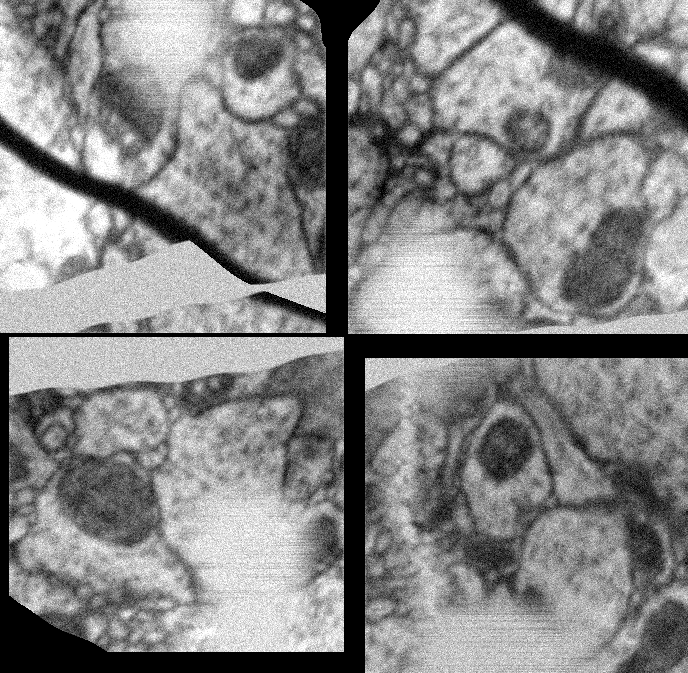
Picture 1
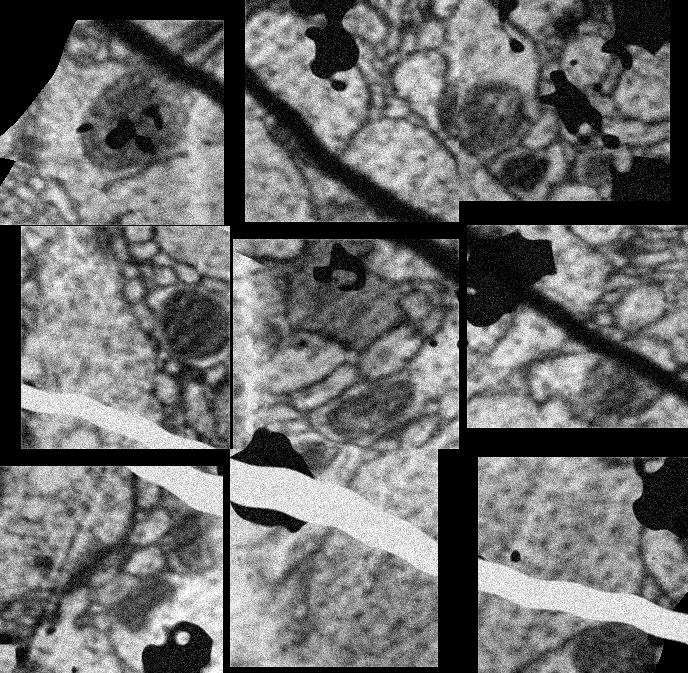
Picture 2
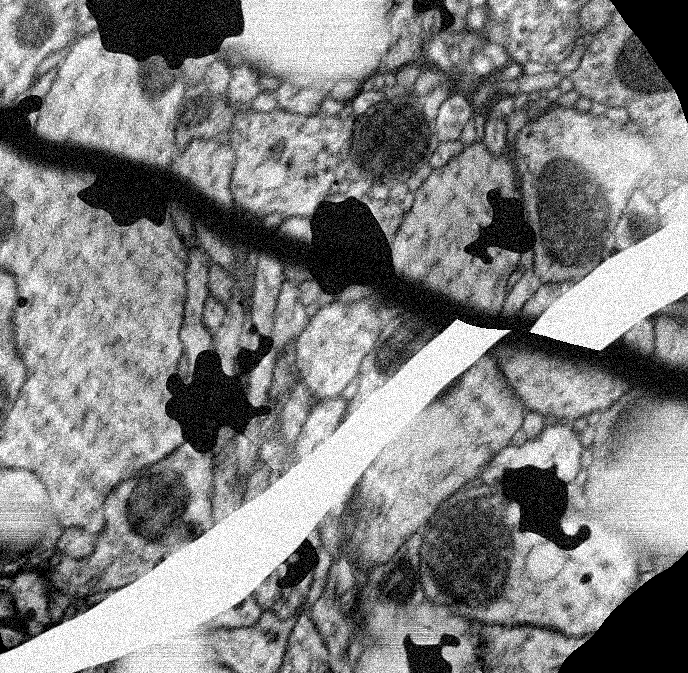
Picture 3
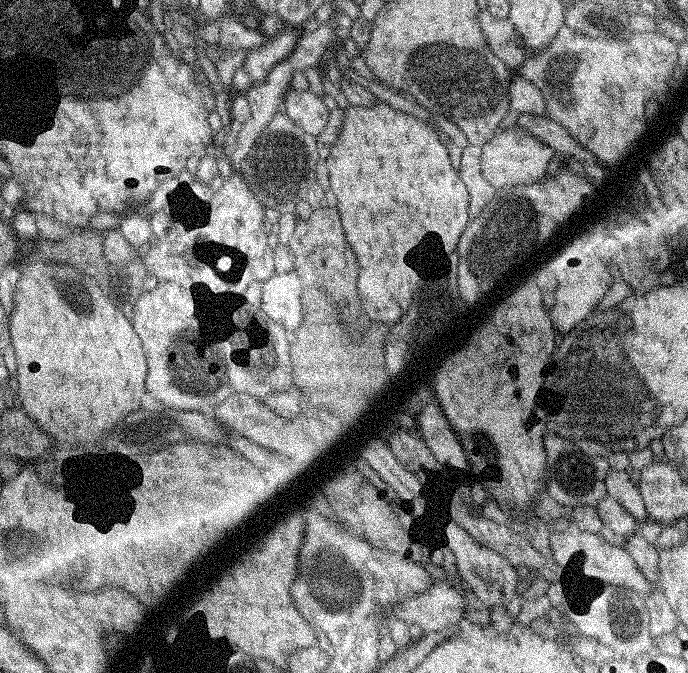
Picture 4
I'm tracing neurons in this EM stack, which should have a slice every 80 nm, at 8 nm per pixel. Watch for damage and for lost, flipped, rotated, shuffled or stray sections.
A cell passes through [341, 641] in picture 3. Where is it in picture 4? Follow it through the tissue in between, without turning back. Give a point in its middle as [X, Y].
[519, 551]

